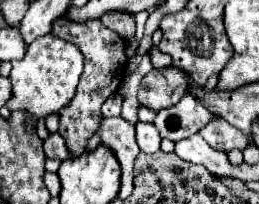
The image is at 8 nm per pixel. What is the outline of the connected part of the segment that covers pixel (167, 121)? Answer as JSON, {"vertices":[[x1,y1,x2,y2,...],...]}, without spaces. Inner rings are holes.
{"vertices":[[191,93,185,95,177,105,157,111,155,127,159,129,161,137,171,141,181,141,185,137,195,135,203,125,213,121,217,115]]}

